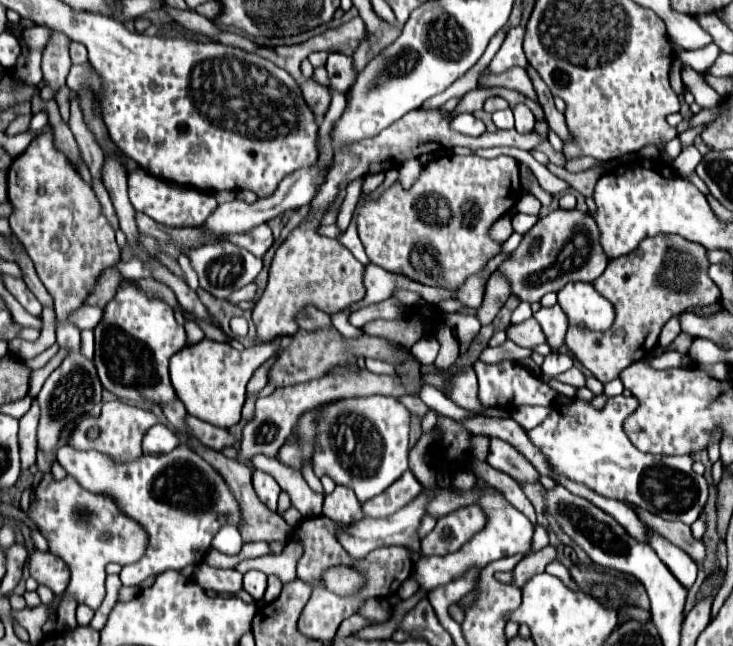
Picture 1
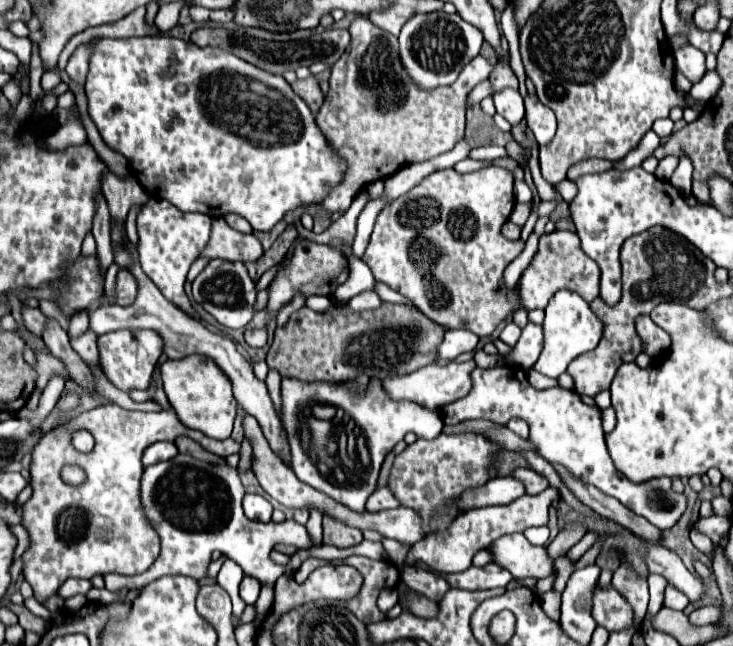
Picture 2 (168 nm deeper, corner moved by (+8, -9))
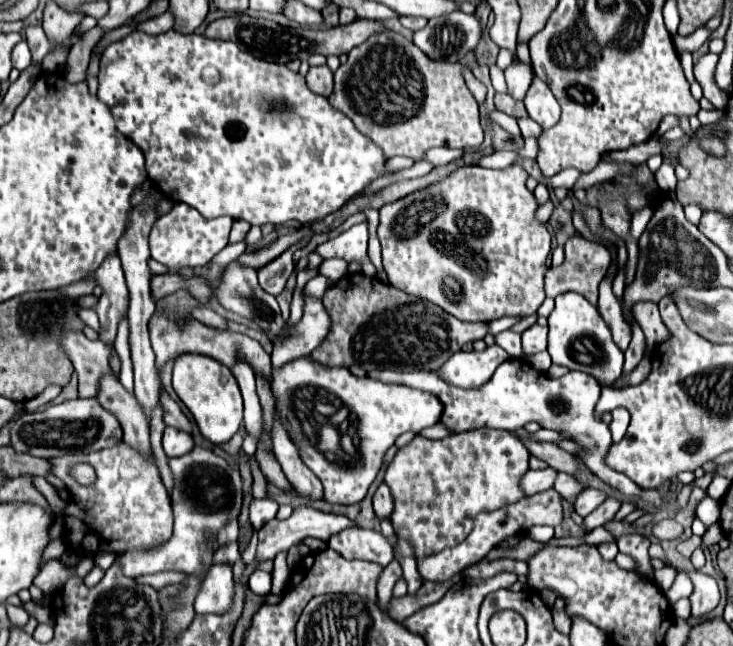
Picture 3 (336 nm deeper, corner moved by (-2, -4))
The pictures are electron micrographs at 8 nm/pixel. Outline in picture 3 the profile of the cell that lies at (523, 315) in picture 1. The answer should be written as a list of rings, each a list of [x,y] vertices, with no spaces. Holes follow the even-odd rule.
[[[508,329],[508,331],[502,331],[502,333],[498,333],[498,335],[496,335],[496,343],[498,343],[500,347],[504,347],[504,349],[510,353],[510,357],[512,357],[512,359],[520,359],[520,357],[522,357],[520,337],[522,337],[520,333],[516,333],[516,331]]]

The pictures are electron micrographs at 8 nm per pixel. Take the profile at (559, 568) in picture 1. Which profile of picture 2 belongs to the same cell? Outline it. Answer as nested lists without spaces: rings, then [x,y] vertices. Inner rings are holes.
[[[550,590],[550,592],[542,594],[540,602],[542,602],[542,610],[546,612],[546,616],[550,616],[552,620],[560,618],[560,594],[558,592]]]

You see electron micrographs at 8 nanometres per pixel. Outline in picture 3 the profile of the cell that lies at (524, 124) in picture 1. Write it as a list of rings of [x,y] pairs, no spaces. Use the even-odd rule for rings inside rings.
[[[512,63],[506,71],[506,87],[508,87],[508,95],[516,101],[524,101],[530,81],[532,81],[532,67],[526,63]]]

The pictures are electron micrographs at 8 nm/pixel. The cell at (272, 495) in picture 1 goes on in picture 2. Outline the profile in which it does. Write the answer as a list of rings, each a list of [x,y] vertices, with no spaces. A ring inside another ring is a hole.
[[[246,494],[244,496],[244,514],[250,520],[258,520],[258,522],[270,522],[272,518],[272,504],[258,496],[258,494]]]

